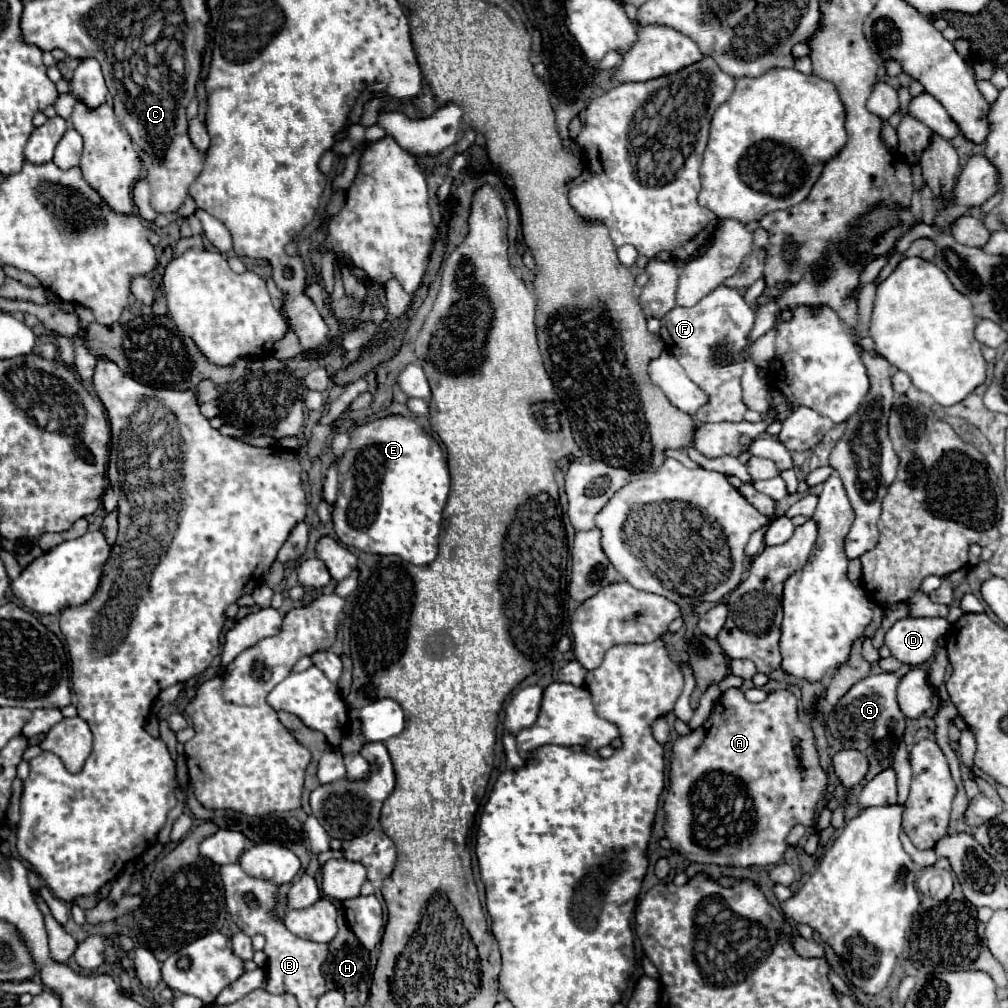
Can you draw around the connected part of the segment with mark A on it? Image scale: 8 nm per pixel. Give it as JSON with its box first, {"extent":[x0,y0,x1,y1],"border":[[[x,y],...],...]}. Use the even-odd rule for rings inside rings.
{"extent":[664,688,828,866],"border":[[[738,688],[726,690],[720,700],[714,704],[714,710],[710,714],[710,718],[704,722],[704,726],[692,730],[692,734],[678,738],[678,744],[674,742],[674,760],[670,766],[670,792],[666,792],[666,800],[664,800],[664,812],[666,812],[666,824],[664,824],[664,832],[666,838],[672,844],[672,850],[676,850],[678,854],[684,854],[686,860],[690,862],[700,862],[700,864],[716,864],[716,866],[770,866],[770,864],[778,864],[786,852],[786,836],[792,830],[792,826],[796,824],[804,824],[810,826],[812,818],[814,818],[814,808],[816,802],[820,798],[820,792],[826,788],[828,778],[824,774],[824,770],[820,768],[818,762],[818,750],[816,750],[816,740],[812,734],[812,728],[800,720],[798,710],[796,710],[796,698],[790,690],[774,690],[768,694],[768,698],[760,704],[752,704],[744,698],[744,692]],[[792,738],[800,738],[800,746],[802,746],[802,760],[798,760],[794,756],[794,748],[792,748]]]}

